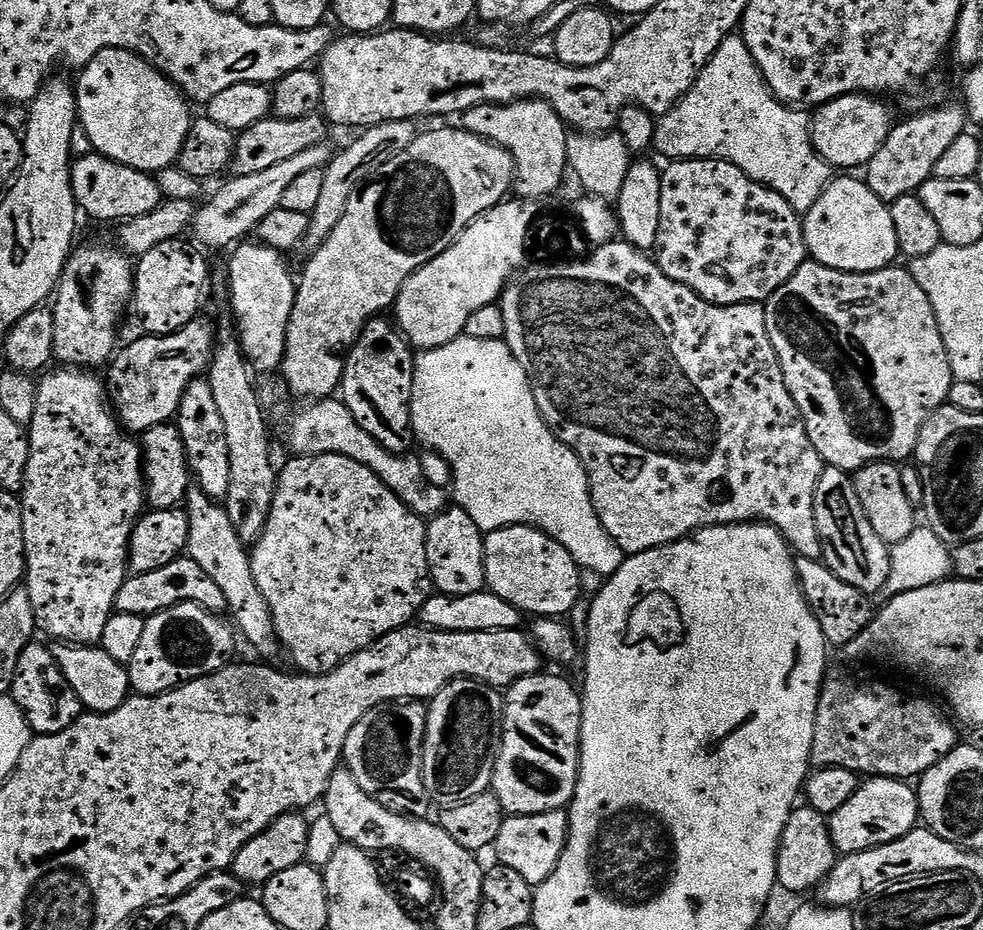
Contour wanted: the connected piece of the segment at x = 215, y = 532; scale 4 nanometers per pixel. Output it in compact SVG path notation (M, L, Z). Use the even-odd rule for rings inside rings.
M199 486L189 487L186 497L186 511L190 518L190 538L186 549L187 555L192 557L214 582L218 582L222 592L226 594L229 611L232 612L234 624L246 639L252 643L252 648L257 652L257 657L265 661L275 661L276 655L281 655L282 643L276 636L276 626L272 617L272 610L266 598L262 598L262 590L258 590L258 582L254 582L252 557L249 545L242 542L238 530L232 521L223 503L213 500Z

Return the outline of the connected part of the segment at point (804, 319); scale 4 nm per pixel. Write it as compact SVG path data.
M809 258L790 279L778 286L778 290L774 290L772 297L764 304L766 334L770 334L770 342L780 359L786 386L802 414L804 425L810 434L810 442L814 442L814 450L818 450L827 467L840 468L849 474L854 474L859 468L864 468L876 460L904 462L900 460L906 459L907 456L909 459L915 453L920 431L928 417L948 404L953 378L946 346L938 330L938 318L934 318L934 306L930 306L926 290L918 286L911 271L907 267L900 267L889 266L873 272L843 272L830 270L830 266L822 266L817 260Z

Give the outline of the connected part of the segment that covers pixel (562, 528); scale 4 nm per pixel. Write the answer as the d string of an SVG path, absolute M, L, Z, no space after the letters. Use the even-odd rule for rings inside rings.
M463 335L446 346L421 351L416 356L416 373L414 374L414 390L412 391L412 431L415 439L419 443L421 440L428 448L437 448L448 459L448 464L452 467L453 484L450 484L450 488L454 493L455 503L464 508L466 514L470 514L470 518L474 518L474 526L478 526L481 532L487 534L499 528L509 528L515 524L529 524L531 528L540 529L562 546L566 546L566 550L570 550L574 562L581 570L592 570L605 578L613 576L624 564L625 554L616 545L614 538L610 538L610 534L606 534L602 522L596 517L592 501L592 487L588 484L588 472L584 469L584 464L577 458L576 451L564 445L559 435L549 428L548 423L538 410L538 402L534 398L532 390L532 381L528 371L520 359L516 357L512 345L504 340L483 340Z

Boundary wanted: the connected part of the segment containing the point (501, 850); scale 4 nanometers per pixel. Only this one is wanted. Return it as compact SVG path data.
M565 809L550 810L542 814L526 814L525 816L505 815L502 830L498 830L498 838L494 845L496 860L510 870L522 874L526 882L539 886L554 874L554 866L558 866L558 858L562 858L562 850L568 841L568 813Z

